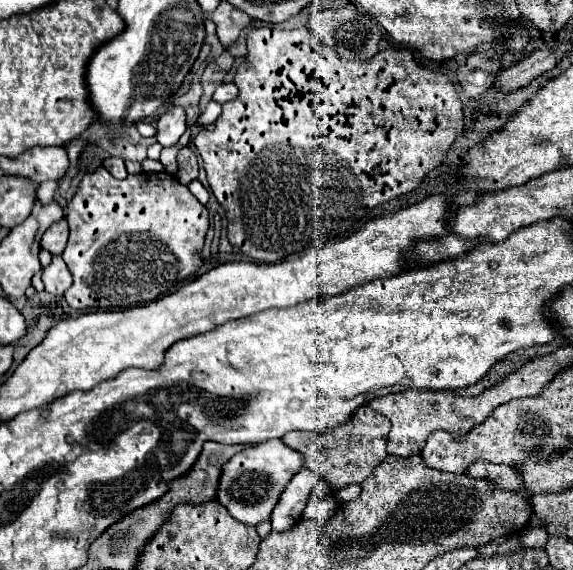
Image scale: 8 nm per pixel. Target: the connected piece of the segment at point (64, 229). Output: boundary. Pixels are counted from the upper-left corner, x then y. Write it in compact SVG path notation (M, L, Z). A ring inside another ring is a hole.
M60 219L46 229L42 237L42 249L50 251L52 255L62 255L66 241L68 241L68 223L66 219Z

